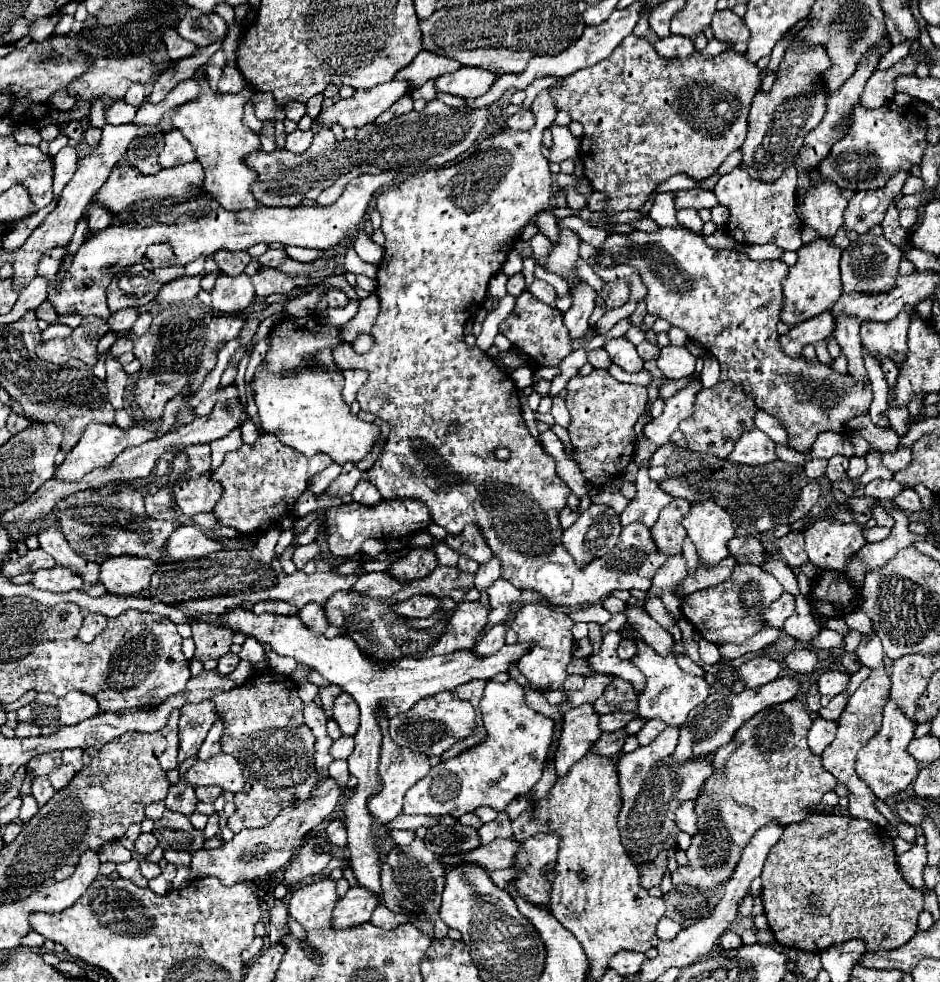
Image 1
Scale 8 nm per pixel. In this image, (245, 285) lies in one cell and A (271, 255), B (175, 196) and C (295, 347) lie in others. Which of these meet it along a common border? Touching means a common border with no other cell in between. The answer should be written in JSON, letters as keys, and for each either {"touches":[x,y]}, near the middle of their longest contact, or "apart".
{"A":"apart","B":"apart","C":"apart"}

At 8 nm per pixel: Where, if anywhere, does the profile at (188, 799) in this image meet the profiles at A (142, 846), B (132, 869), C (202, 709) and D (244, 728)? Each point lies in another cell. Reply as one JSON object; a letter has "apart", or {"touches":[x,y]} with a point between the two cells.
{"A":"apart","B":"apart","C":{"touches":[187,758]},"D":"apart"}

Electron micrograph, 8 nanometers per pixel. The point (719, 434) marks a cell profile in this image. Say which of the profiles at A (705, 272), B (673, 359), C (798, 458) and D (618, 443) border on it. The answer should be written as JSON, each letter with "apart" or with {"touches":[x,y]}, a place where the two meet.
{"A":{"touches":[745,391]},"B":"apart","C":"apart","D":"apart"}

